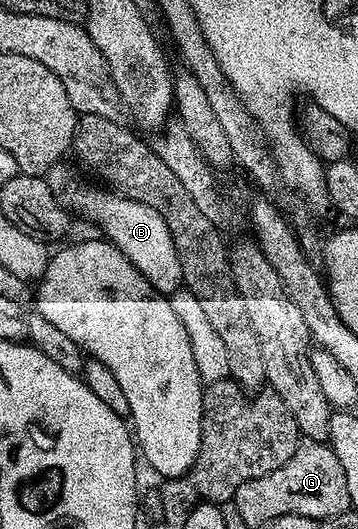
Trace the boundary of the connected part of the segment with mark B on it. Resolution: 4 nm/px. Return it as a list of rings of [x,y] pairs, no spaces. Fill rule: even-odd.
[[[56,166],[47,173],[47,185],[59,199],[59,203],[68,213],[84,216],[92,220],[100,228],[102,235],[133,262],[133,266],[151,283],[152,288],[160,294],[170,294],[180,291],[183,284],[181,274],[181,258],[177,258],[177,250],[173,246],[173,234],[161,218],[161,214],[153,206],[145,206],[140,200],[126,200],[106,187],[94,188],[91,184],[82,184],[75,177],[71,168]]]

